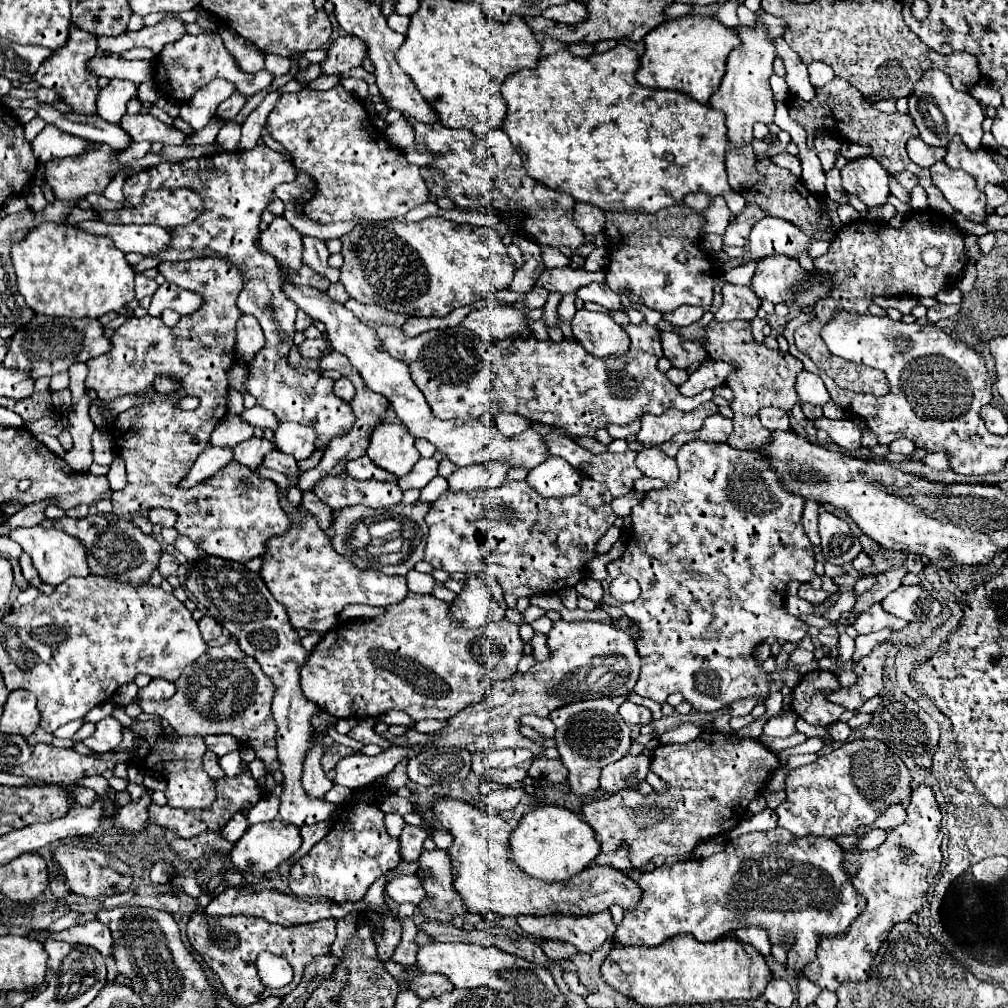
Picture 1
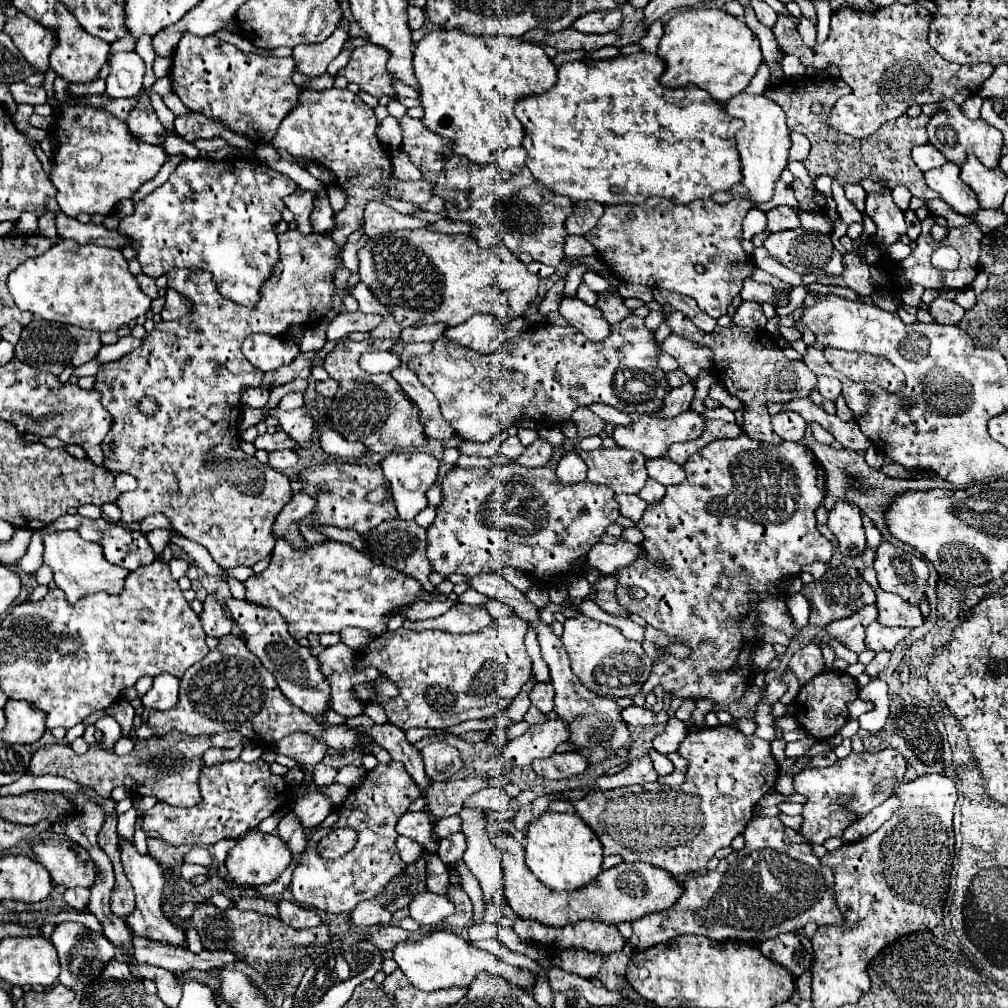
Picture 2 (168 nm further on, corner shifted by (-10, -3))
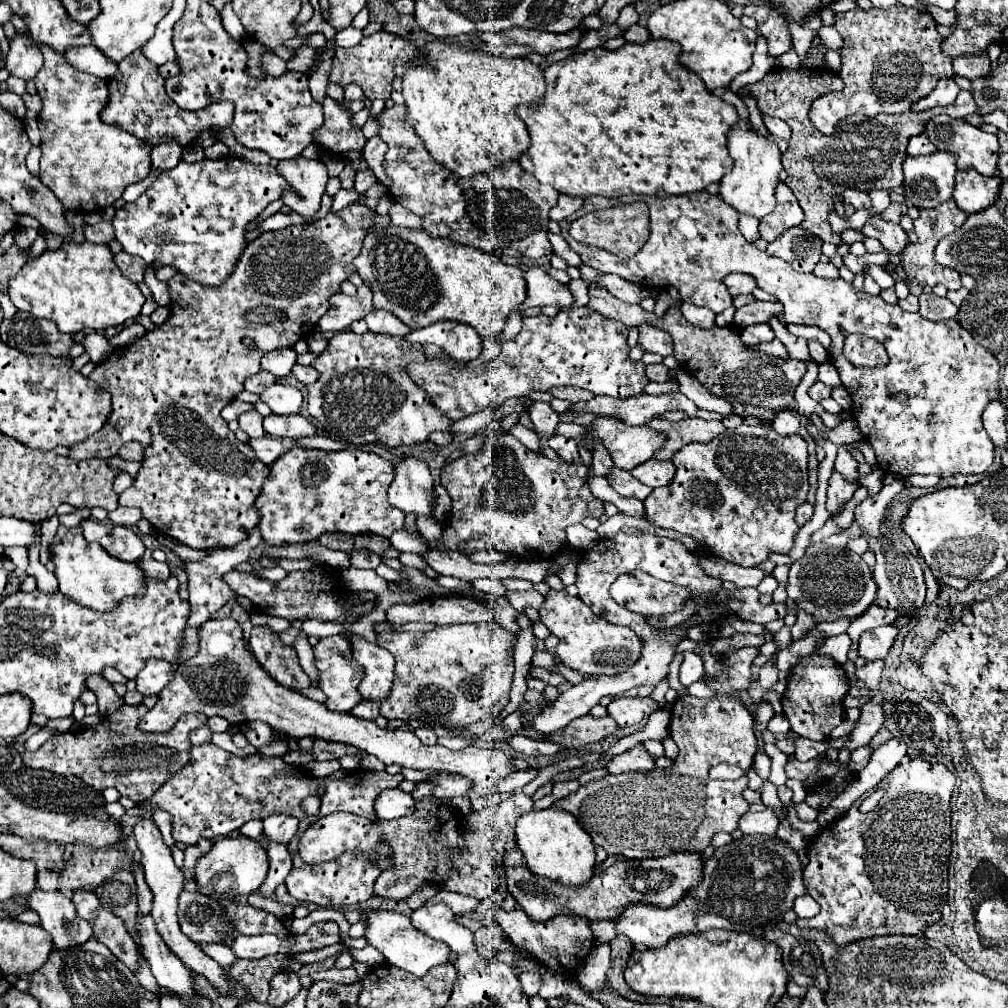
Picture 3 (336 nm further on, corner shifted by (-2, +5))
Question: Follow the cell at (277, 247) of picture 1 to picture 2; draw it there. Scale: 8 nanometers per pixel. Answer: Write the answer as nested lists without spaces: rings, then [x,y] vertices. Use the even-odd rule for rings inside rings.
[[[296,190],[296,194],[286,196],[286,208],[294,214],[294,222],[298,224],[298,232],[304,236],[310,234],[312,232],[310,214],[314,210],[314,196],[310,192]]]

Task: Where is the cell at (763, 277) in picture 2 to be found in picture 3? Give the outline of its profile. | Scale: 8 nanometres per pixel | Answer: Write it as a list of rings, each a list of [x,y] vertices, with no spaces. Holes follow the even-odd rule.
[[[776,316],[770,320],[770,328],[774,330],[776,338],[786,346],[790,358],[796,358],[796,360],[802,360],[802,362],[812,360],[810,354],[808,354],[808,342],[806,342],[804,338],[798,338],[798,336],[790,334],[790,332],[786,330],[786,326],[784,326]]]

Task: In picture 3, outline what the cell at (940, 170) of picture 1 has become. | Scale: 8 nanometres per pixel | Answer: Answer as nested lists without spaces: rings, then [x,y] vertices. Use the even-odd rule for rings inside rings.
[[[934,152],[930,156],[908,156],[902,164],[904,168],[904,196],[916,208],[936,208],[940,202],[952,198],[954,176],[956,176],[956,154]]]

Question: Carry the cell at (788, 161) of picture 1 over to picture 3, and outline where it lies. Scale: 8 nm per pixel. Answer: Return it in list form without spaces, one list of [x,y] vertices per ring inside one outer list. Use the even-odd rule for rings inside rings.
[[[764,114],[764,126],[768,128],[770,134],[774,134],[774,136],[778,136],[778,138],[782,138],[782,140],[790,138],[790,128],[788,128],[786,122],[782,122],[780,118],[772,118],[772,116],[766,116],[766,114]]]

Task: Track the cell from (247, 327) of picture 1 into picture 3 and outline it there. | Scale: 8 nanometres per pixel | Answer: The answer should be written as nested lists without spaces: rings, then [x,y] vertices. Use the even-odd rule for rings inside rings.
[[[276,350],[262,356],[262,370],[274,374],[276,378],[282,378],[290,374],[294,362],[296,362],[294,350]]]

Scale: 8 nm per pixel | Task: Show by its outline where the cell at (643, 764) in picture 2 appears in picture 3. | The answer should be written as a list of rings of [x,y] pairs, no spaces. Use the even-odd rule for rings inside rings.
[[[636,744],[634,748],[626,750],[624,754],[618,754],[614,756],[610,762],[608,762],[608,772],[612,774],[622,774],[622,772],[632,772],[632,770],[638,770],[638,772],[644,772],[644,770],[652,770],[656,766],[654,762],[654,756],[650,756],[646,752],[646,748],[642,744]]]

